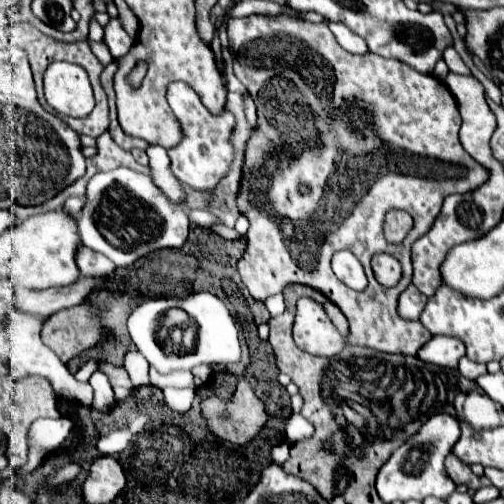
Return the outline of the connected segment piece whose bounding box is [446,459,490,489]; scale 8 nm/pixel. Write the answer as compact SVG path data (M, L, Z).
M446 459L446 471L448 471L450 479L456 485L466 485L470 489L480 489L480 487L490 485L490 481L486 481L486 477L474 475L470 471L470 467L468 465L462 465L462 461L458 461L458 459Z

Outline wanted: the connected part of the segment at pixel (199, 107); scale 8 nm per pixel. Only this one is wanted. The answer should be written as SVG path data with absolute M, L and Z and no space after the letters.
M176 81L168 87L168 103L180 121L182 127L182 139L176 147L168 149L168 157L172 161L172 169L184 171L184 175L178 175L186 185L190 185L196 191L214 191L222 177L230 171L230 165L234 161L234 145L232 145L232 131L236 127L234 115L224 109L220 115L212 115L200 101L200 97L190 89L186 83Z

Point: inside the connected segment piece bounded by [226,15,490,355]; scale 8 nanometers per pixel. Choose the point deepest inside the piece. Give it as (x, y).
(304, 84)

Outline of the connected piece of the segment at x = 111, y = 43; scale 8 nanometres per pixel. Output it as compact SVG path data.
M116 17L111 18L104 27L104 43L108 45L112 57L118 59L130 51L130 47L134 45L134 37L130 37L126 33L126 29L122 27L122 23Z

